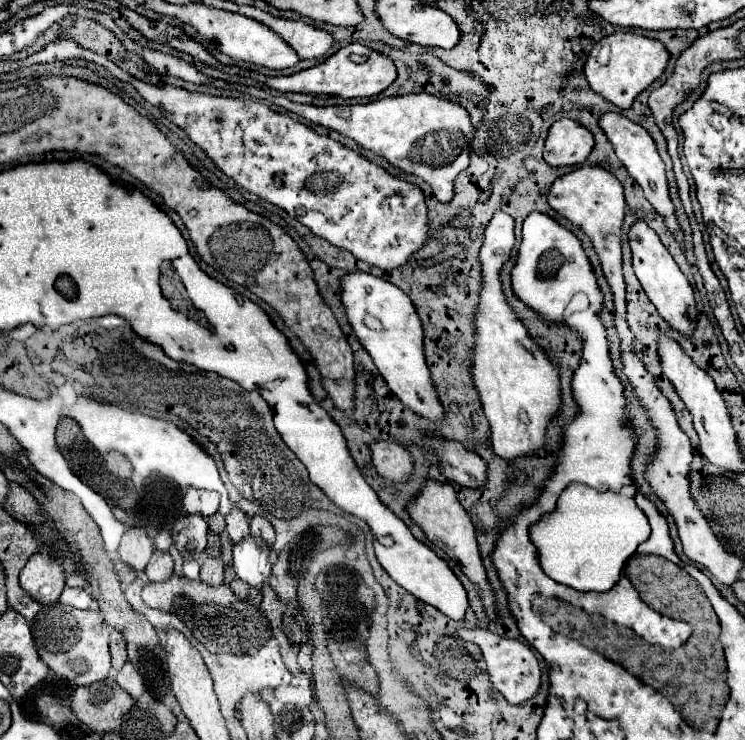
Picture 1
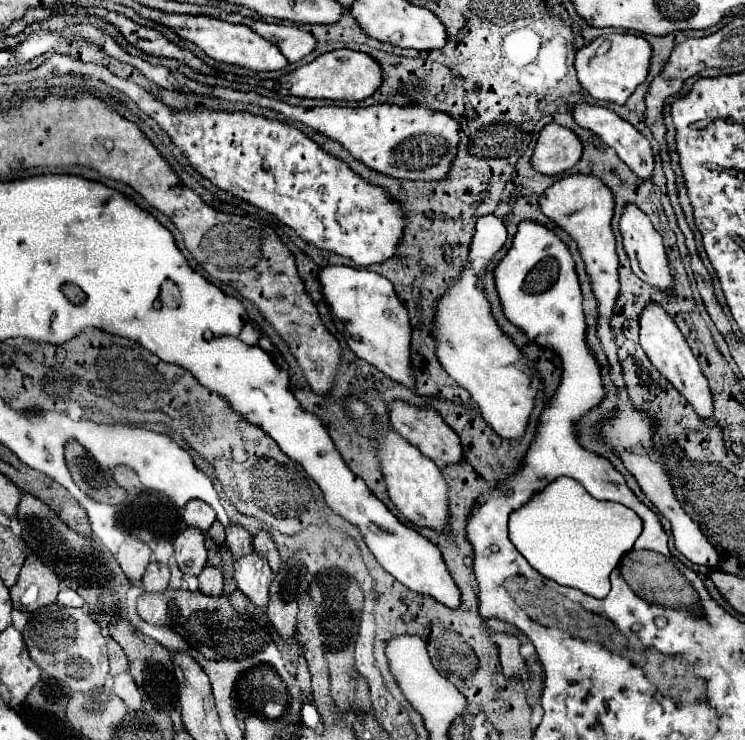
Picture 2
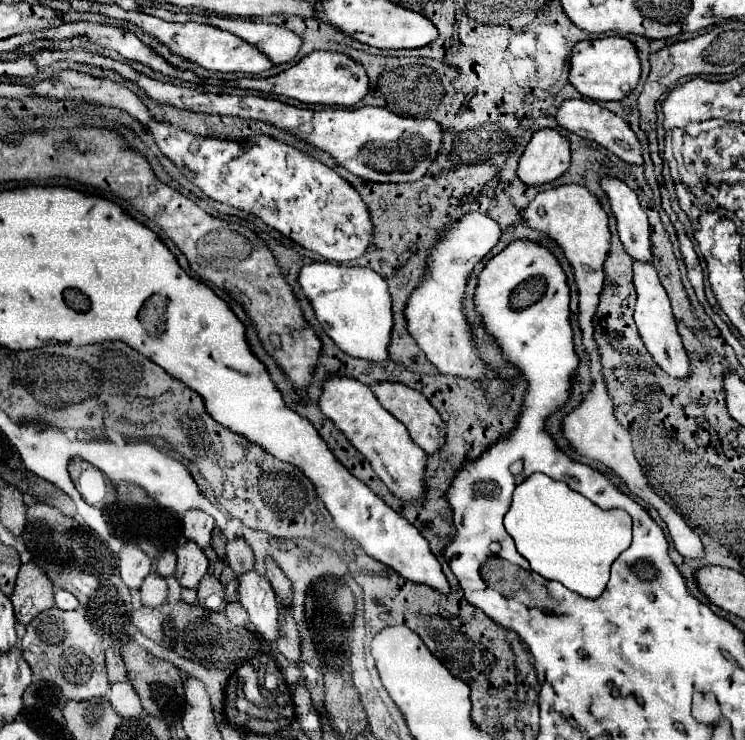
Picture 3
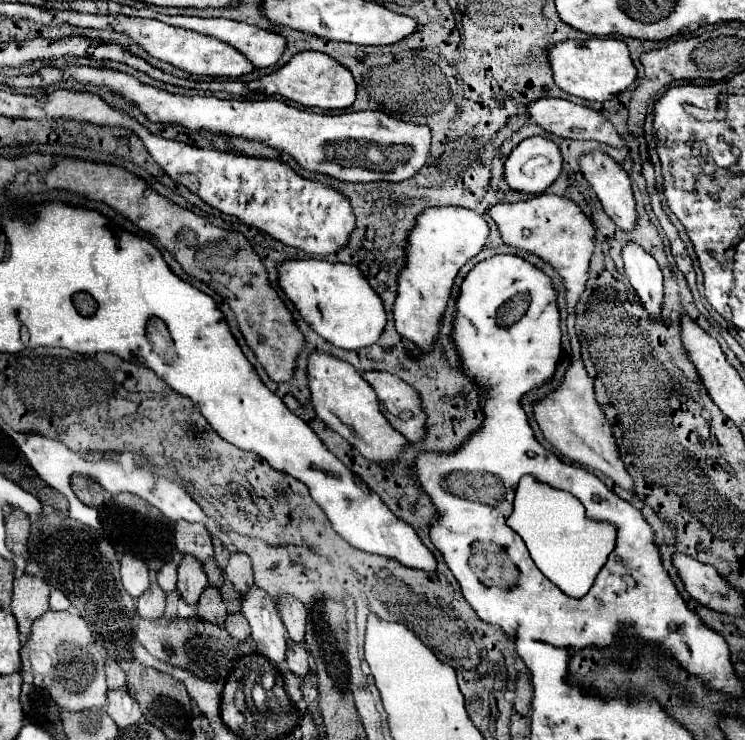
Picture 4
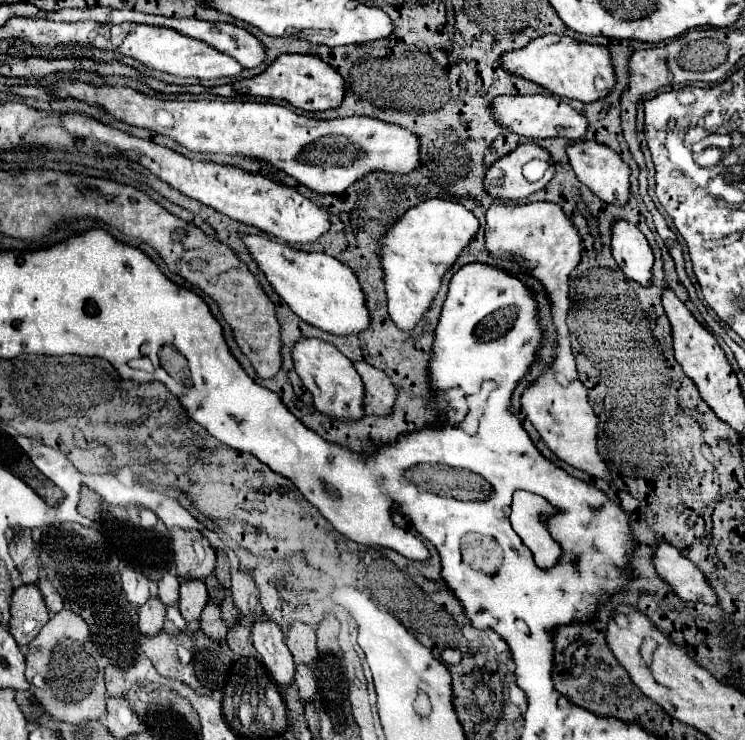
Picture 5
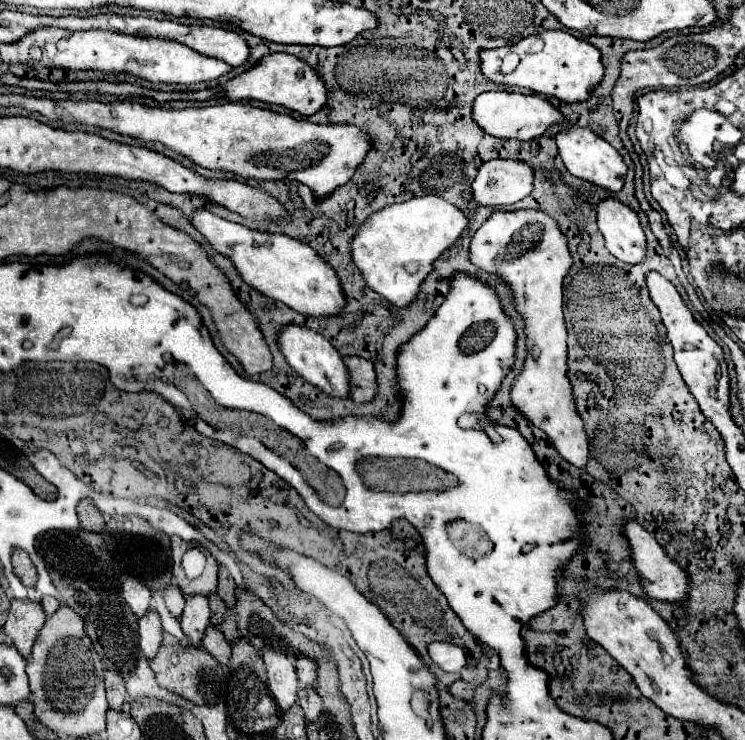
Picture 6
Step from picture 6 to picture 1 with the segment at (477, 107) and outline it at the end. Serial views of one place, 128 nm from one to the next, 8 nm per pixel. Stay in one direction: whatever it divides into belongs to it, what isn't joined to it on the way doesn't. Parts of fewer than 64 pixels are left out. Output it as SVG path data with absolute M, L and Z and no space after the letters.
M606 112L606 114L600 118L600 128L606 132L608 140L612 142L618 160L626 166L626 170L630 172L630 176L632 176L632 178L640 184L640 188L644 190L646 200L654 206L656 214L660 214L660 216L664 218L666 228L668 228L672 234L682 234L680 224L678 224L678 218L676 218L676 212L674 212L674 204L672 204L670 194L668 194L668 180L666 180L664 162L662 162L660 154L656 152L656 144L654 144L654 140L652 140L652 136L650 136L640 124L628 120L628 118L622 116L622 114L614 114L614 112Z

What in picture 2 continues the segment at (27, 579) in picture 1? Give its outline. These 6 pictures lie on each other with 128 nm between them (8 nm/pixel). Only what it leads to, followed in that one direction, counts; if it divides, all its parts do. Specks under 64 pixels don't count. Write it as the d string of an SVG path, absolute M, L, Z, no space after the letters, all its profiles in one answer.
M28 556L22 570L20 570L20 576L18 576L18 584L14 584L10 588L10 594L12 594L12 602L14 602L14 608L20 606L20 598L24 594L24 590L30 586L30 584L36 584L38 586L40 596L38 596L38 606L48 606L52 602L56 602L56 594L58 594L58 576L40 562L38 556Z

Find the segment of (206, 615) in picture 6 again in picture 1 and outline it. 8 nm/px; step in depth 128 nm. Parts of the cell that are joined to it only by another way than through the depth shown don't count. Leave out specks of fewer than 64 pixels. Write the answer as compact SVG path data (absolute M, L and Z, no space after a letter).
M186 514L184 518L178 518L172 528L174 542L184 558L200 558L206 550L206 534L208 526L204 516L200 514Z

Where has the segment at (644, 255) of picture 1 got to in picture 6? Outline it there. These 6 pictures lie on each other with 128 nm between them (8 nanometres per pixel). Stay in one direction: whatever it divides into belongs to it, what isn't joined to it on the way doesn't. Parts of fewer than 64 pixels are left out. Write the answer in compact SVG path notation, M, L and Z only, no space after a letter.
M574 126L572 132L560 132L556 136L556 144L558 144L558 150L560 150L560 156L568 168L568 172L576 178L582 178L590 184L596 184L612 194L620 192L622 186L624 186L624 178L626 178L626 164L622 160L622 156L600 136L596 136L592 130L588 128L580 128L580 126Z

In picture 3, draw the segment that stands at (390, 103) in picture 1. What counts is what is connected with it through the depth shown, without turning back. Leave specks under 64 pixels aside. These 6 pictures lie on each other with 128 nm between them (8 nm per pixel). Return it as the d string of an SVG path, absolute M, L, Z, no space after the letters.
M238 96L238 116L270 122L300 136L304 142L328 152L352 174L374 182L416 182L420 180L442 146L442 126L436 120L404 118L378 106L356 110L310 110L260 96Z

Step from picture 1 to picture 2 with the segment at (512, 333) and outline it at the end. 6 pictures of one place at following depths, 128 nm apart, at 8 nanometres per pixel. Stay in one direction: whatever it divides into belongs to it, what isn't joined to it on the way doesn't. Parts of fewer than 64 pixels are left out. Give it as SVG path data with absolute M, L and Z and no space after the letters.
M494 214L482 216L476 222L476 234L468 254L468 266L460 280L438 302L434 316L434 336L438 342L438 358L444 370L470 394L480 414L492 430L504 440L518 440L524 436L528 418L534 410L536 396L544 390L544 382L528 366L514 340L498 326L492 316L490 302L484 294L484 272L496 252L506 244L508 232L500 218Z

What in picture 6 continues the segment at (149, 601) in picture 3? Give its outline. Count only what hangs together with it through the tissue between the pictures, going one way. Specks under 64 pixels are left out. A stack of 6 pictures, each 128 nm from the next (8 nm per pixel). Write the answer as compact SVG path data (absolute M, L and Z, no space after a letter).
M148 610L138 620L138 632L140 632L140 648L146 658L156 656L156 650L162 646L162 624L156 610Z

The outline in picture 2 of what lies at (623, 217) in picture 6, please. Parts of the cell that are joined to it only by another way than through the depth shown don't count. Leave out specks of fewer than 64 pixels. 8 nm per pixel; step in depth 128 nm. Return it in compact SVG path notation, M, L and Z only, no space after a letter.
M650 304L646 306L646 310L642 312L640 318L640 344L644 348L644 352L648 354L650 362L654 364L654 368L686 398L686 402L694 408L694 412L702 418L702 420L710 420L714 418L714 406L712 406L712 392L708 386L706 376L702 374L698 360L694 358L694 354L690 352L690 346L686 344L682 332L676 328L674 320L670 320L670 316L666 314L666 310L658 304Z

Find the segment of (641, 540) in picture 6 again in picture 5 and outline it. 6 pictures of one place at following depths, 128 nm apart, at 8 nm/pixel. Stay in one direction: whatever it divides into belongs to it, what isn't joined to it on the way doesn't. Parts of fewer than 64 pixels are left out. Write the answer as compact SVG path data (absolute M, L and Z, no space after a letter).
M658 542L658 548L654 552L654 566L682 600L716 606L718 596L708 584L706 576L678 548Z

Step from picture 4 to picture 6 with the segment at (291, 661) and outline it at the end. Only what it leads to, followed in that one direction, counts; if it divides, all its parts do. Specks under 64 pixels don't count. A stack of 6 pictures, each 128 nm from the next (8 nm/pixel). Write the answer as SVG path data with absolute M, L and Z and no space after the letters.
M300 688L298 690L298 702L310 722L318 720L318 714L322 710L322 700L314 688Z

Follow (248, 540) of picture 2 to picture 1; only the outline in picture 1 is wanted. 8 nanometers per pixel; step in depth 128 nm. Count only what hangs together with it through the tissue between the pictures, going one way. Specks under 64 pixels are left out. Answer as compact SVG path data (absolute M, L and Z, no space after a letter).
M232 506L232 510L226 516L226 530L228 530L228 536L232 540L242 540L244 536L250 536L248 516L240 508Z

